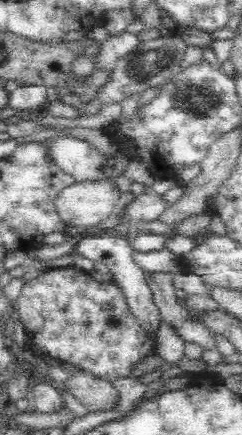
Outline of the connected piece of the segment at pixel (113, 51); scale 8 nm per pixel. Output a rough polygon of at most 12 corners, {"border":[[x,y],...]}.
{"border":[[109,34],[102,51],[92,55],[98,73],[141,45],[141,35]]}

